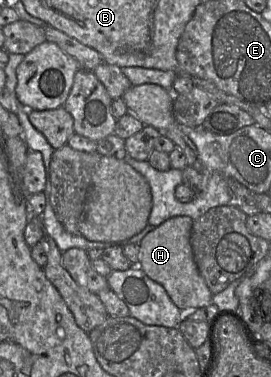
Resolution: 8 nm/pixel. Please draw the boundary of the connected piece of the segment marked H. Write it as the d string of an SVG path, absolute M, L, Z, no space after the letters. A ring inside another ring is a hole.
M175 216L150 231L140 242L137 266L161 284L174 304L182 311L196 310L212 303L210 292L194 260L191 231L194 220L188 216Z

